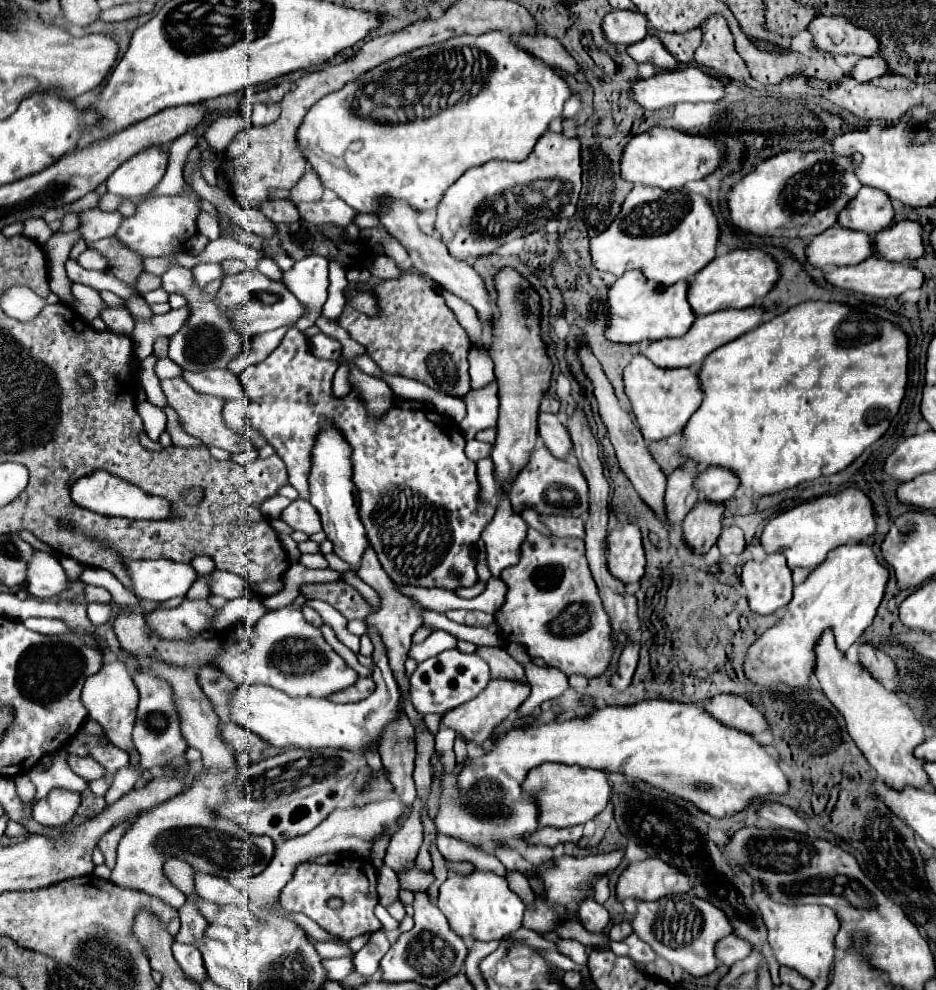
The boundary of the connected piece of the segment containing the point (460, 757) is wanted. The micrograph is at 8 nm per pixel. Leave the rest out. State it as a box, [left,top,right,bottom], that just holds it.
[453,735,481,773]

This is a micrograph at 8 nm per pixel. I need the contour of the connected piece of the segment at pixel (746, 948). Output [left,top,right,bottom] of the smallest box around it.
[715,934,751,966]

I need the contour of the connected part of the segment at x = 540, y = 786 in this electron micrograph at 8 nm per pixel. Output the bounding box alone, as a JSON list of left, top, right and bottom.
[523,764,611,828]

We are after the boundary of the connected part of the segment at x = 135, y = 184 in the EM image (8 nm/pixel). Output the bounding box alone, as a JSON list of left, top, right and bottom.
[105,148,167,198]

